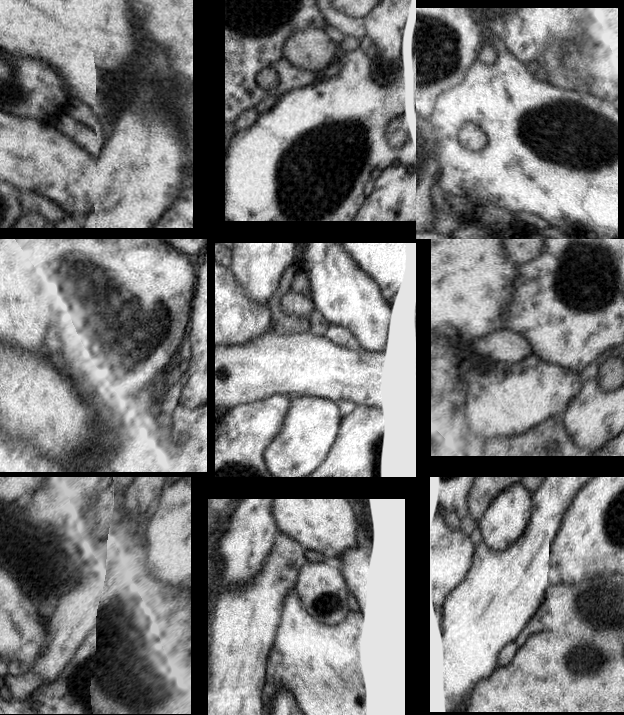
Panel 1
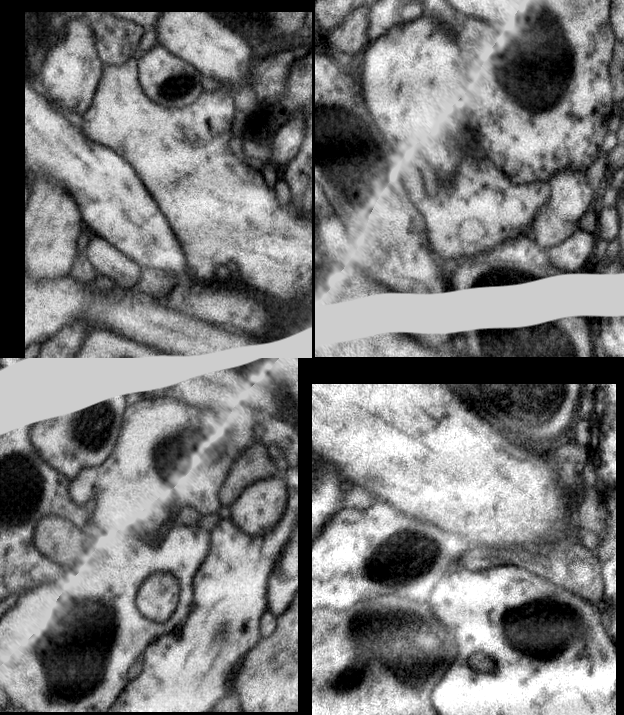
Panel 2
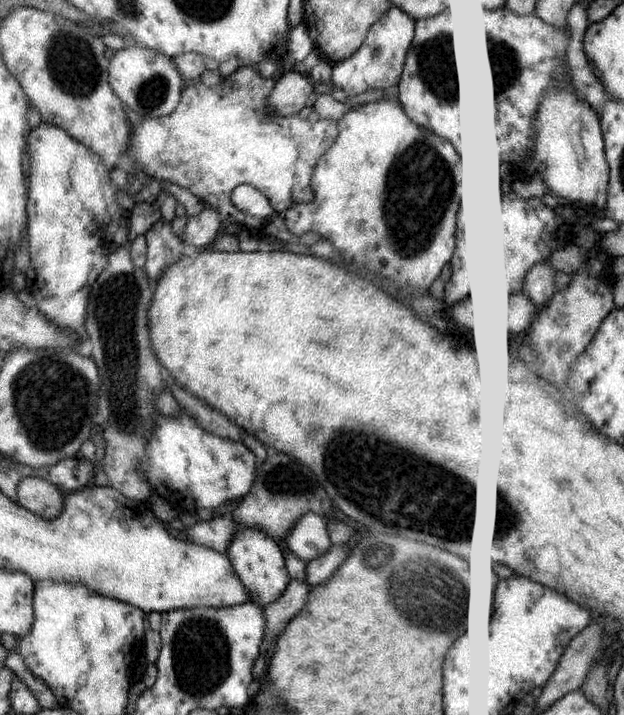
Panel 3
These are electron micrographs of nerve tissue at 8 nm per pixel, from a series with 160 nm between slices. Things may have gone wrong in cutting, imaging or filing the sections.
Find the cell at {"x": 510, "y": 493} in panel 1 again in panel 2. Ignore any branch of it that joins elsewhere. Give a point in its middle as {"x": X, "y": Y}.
{"x": 259, "y": 509}

